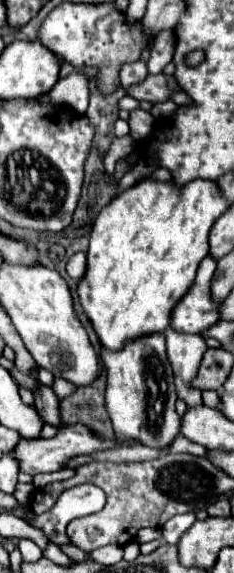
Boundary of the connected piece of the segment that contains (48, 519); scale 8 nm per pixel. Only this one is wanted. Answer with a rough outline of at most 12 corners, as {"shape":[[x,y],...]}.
{"shape":[[77,485],[59,495],[41,517],[29,511],[55,545],[71,545],[65,533],[71,519],[99,511],[105,493]]}

